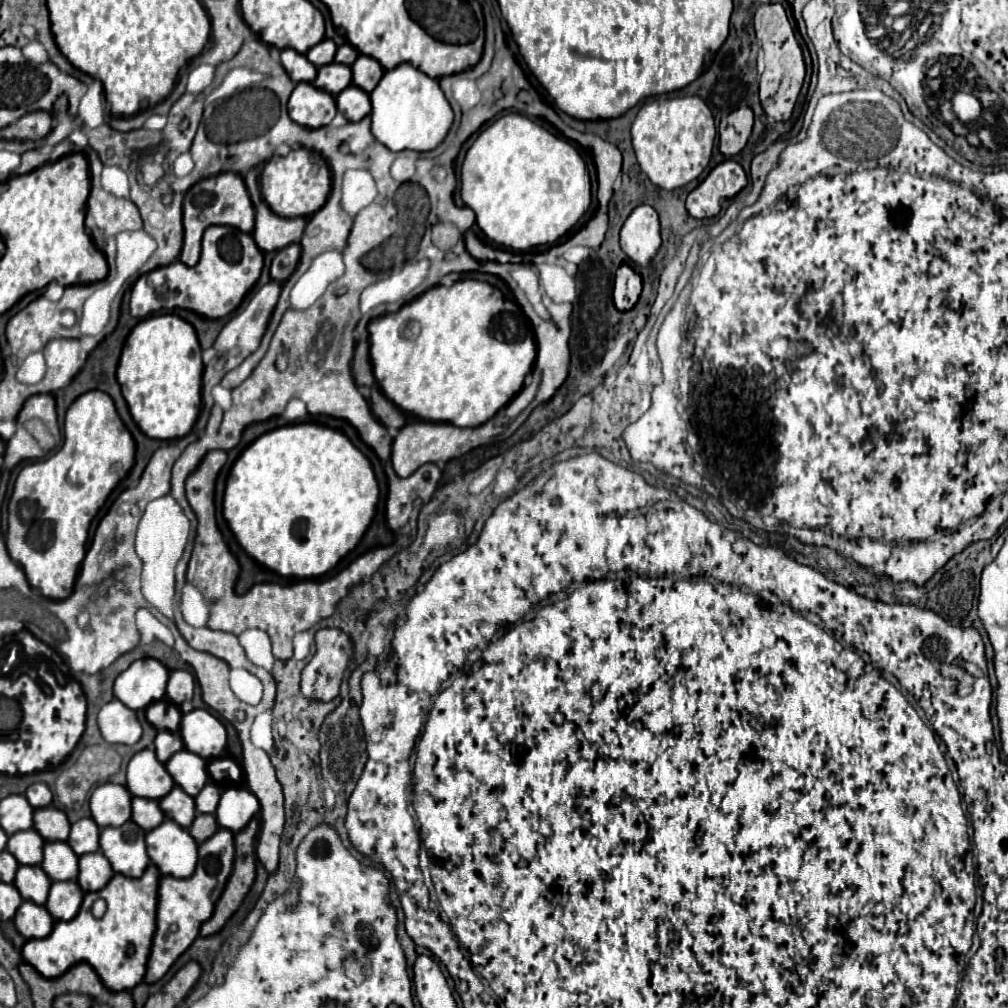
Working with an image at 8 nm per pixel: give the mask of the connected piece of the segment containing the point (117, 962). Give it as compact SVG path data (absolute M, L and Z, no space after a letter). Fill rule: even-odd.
M154 864L148 866L142 878L124 878L124 874L114 874L114 878L104 886L104 890L88 892L76 914L68 922L56 922L54 930L40 940L28 940L22 948L22 956L32 964L42 976L56 978L64 974L70 966L78 962L90 964L106 988L114 992L132 990L142 982L152 936L156 930L156 904L158 904L158 884L160 870ZM104 898L108 908L102 918L94 918L90 908L94 900ZM128 944L134 944L134 954L126 956Z

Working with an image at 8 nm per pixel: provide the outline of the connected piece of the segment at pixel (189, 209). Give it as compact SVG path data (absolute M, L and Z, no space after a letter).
M222 172L194 184L184 196L184 246L180 260L186 266L196 266L200 260L202 234L212 224L230 224L242 232L252 232L254 226L254 204L246 190L244 178L236 172Z

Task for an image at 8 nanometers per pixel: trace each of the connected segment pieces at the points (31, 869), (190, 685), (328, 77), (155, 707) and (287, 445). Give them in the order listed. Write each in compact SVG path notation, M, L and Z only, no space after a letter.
M20 866L14 878L14 886L18 888L24 900L44 904L52 880L48 878L48 874L44 874L44 870L40 870L40 866Z
M174 670L170 674L166 688L168 700L172 700L174 704L184 704L192 700L192 694L194 694L194 676L188 670Z
M332 62L328 66L320 66L318 68L318 76L314 80L314 86L320 90L326 90L330 94L340 94L344 88L348 88L352 84L352 70L350 66Z
M160 700L146 708L146 718L158 730L178 732L182 710L180 710L180 706L172 706L172 702L168 702L168 700Z
M302 422L266 432L242 452L226 482L224 518L242 548L260 564L282 576L318 578L360 542L374 518L378 498L380 488L372 464L350 438L328 426Z

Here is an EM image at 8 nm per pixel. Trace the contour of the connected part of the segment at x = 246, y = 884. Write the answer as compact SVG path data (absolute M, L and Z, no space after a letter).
M254 818L244 830L234 834L236 842L236 860L234 860L234 870L232 876L224 888L224 894L220 896L216 910L210 920L204 922L200 928L200 936L210 936L216 934L226 920L236 912L244 896L248 894L254 878L256 878L256 836L260 830L260 822Z

